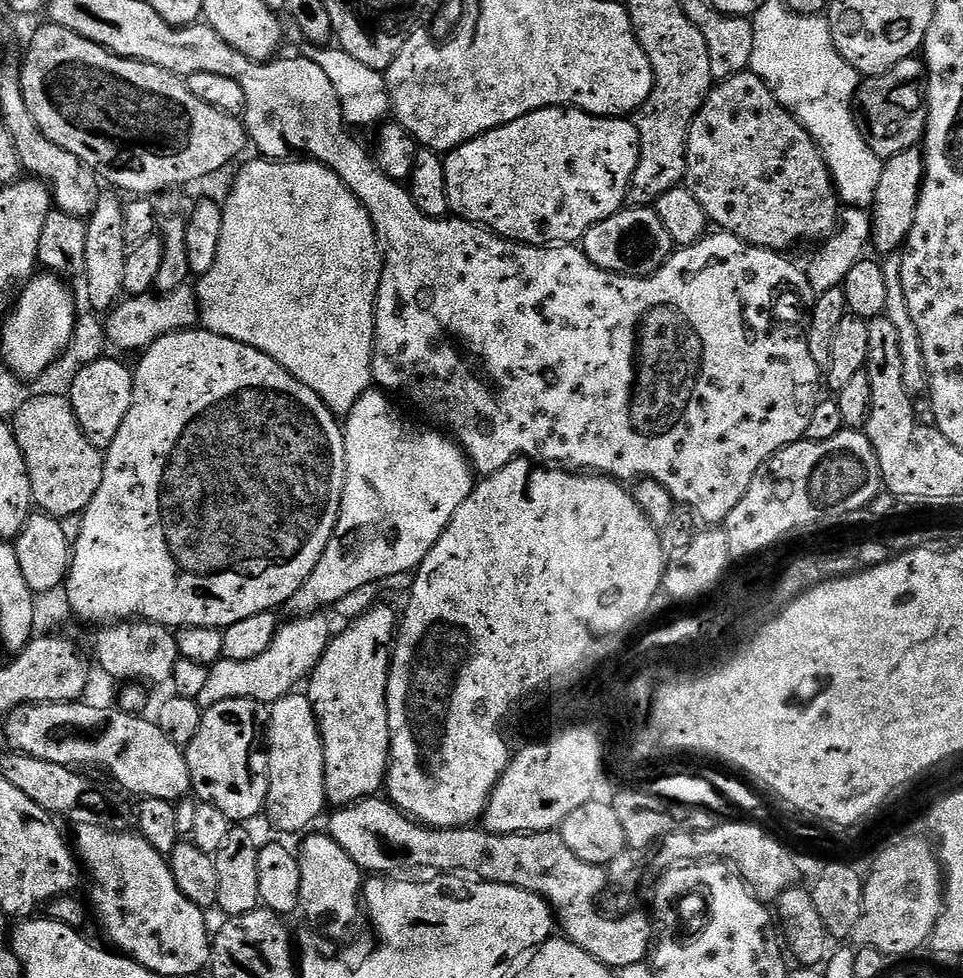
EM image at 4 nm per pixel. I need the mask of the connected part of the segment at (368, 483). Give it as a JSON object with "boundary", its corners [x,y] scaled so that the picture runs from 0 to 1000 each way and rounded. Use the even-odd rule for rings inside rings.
{"boundary":[[[380,400],[372,407],[372,411],[368,411],[356,430],[359,485],[353,525],[330,579],[326,579],[322,591],[318,591],[315,599],[299,612],[298,625],[303,625],[308,631],[331,627],[336,624],[332,622],[341,622],[368,608],[373,601],[389,593],[435,582],[451,554],[455,554],[463,542],[467,530],[471,530],[476,517],[480,517],[490,503],[492,480],[478,455],[460,441],[448,442],[444,438],[435,438],[418,429],[414,419],[402,408],[406,409],[398,400]]]}

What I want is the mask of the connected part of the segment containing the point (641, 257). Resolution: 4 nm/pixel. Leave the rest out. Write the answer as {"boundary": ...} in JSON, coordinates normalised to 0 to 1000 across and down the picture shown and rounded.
{"boundary":[[[649,211],[643,217],[633,219],[633,223],[609,235],[604,253],[617,272],[647,282],[679,280],[700,257],[696,239],[692,239],[692,231],[687,231],[687,223],[683,223],[680,212],[677,211]]]}

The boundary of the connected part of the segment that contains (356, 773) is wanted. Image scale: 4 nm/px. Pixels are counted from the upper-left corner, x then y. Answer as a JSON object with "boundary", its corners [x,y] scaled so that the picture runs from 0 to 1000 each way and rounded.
{"boundary":[[[395,618],[378,626],[362,642],[346,649],[341,664],[332,671],[319,696],[318,711],[332,743],[336,764],[336,817],[345,824],[370,822],[389,815],[400,805],[405,780],[405,742],[403,741],[403,685],[405,660],[413,646],[413,626]]]}

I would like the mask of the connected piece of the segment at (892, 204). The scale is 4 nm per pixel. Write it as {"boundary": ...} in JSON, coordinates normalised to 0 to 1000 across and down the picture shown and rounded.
{"boundary":[[[954,150],[945,153],[937,153],[937,157],[928,157],[921,161],[917,165],[918,173],[913,183],[911,197],[903,210],[903,220],[906,224],[906,242],[904,253],[911,254],[916,261],[922,262],[934,259],[939,253],[939,245],[945,239],[945,235],[949,231],[949,215],[953,211],[953,202],[955,201],[955,190],[960,185],[960,157]]]}

